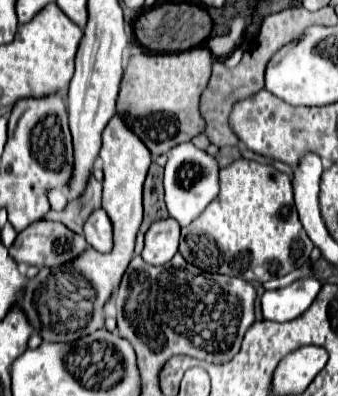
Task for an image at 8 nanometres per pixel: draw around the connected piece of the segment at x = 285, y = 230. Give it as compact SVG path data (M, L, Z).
M237 159L229 167L219 171L221 191L215 201L207 205L207 209L187 227L181 229L181 247L179 253L187 259L187 263L209 271L241 277L247 281L267 281L273 277L283 277L293 269L301 267L313 249L311 239L307 239L299 215L295 215L295 199L291 191L291 177L279 173L271 165L263 165L249 159Z

